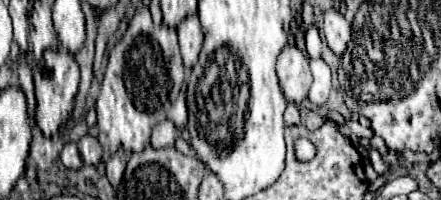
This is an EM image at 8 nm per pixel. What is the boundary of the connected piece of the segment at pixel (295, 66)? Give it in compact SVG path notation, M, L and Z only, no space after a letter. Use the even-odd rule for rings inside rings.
M286 46L278 56L276 72L286 100L300 104L308 96L312 84L308 58L296 46Z

